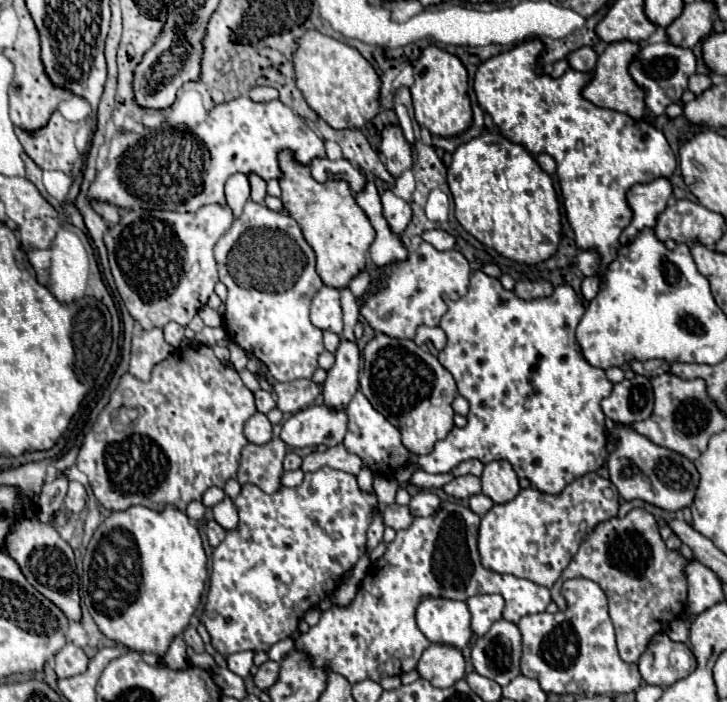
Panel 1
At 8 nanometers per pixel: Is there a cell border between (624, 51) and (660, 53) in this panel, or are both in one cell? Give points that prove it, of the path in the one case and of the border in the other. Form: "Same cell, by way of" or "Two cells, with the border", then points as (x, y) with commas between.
Two cells, with the border (641, 49), (638, 54), (635, 54), (635, 59), (631, 62), (629, 70), (634, 81), (644, 89), (646, 94), (645, 100), (649, 113), (645, 118)

